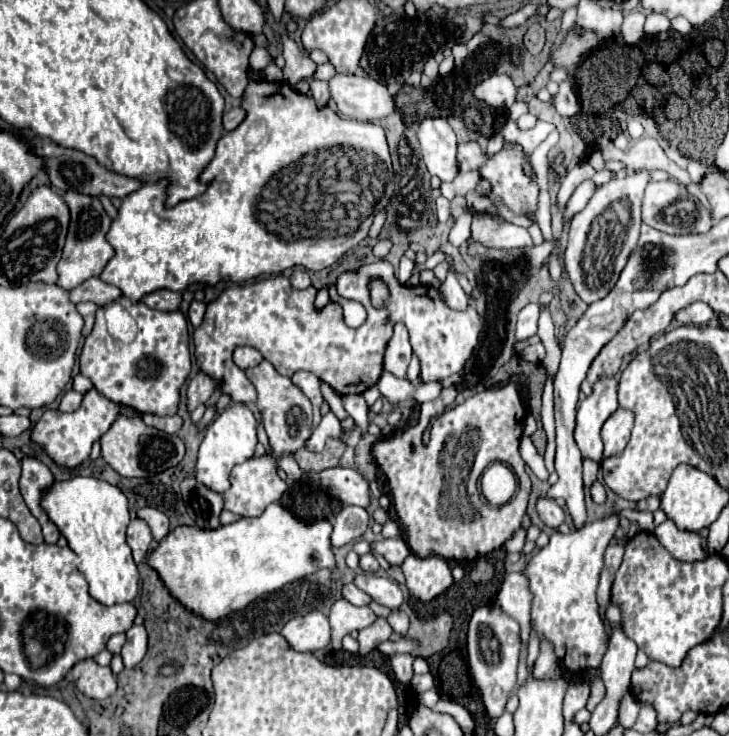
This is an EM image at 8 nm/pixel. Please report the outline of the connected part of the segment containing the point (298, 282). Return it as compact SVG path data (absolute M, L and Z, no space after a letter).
M293 271L293 275L291 275L291 285L295 287L295 289L307 289L309 285L311 285L311 279L309 279L309 273L307 271Z

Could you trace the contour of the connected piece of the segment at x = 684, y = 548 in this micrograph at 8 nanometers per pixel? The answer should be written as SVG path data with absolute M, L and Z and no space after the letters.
M671 519L655 527L653 535L679 561L699 561L707 557L707 539L693 531L681 531Z

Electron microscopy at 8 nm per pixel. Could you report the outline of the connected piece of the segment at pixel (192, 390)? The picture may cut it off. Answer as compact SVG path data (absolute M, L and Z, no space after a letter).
M199 371L189 387L187 387L187 399L189 399L189 411L193 411L199 403L207 403L211 399L211 395L219 389L219 381L213 379L211 375Z

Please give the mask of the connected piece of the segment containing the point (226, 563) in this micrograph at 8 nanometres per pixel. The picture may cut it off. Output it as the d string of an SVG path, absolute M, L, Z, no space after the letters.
M275 501L271 503L261 517L255 519L241 519L231 525L223 525L215 531L205 531L199 527L177 527L171 531L163 541L157 543L157 547L149 553L147 563L161 575L167 589L177 597L189 611L209 619L217 621L231 611L243 609L263 593L271 593L281 589L287 583L293 583L297 579L303 579L317 569L335 569L335 555L331 547L331 531L333 523L331 519L315 519L315 521L303 521L293 515L289 507Z

